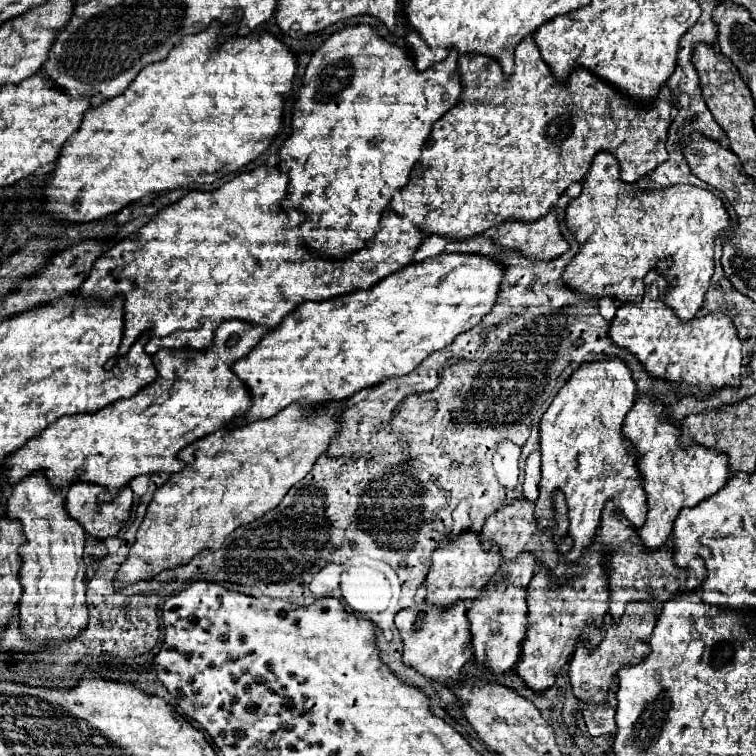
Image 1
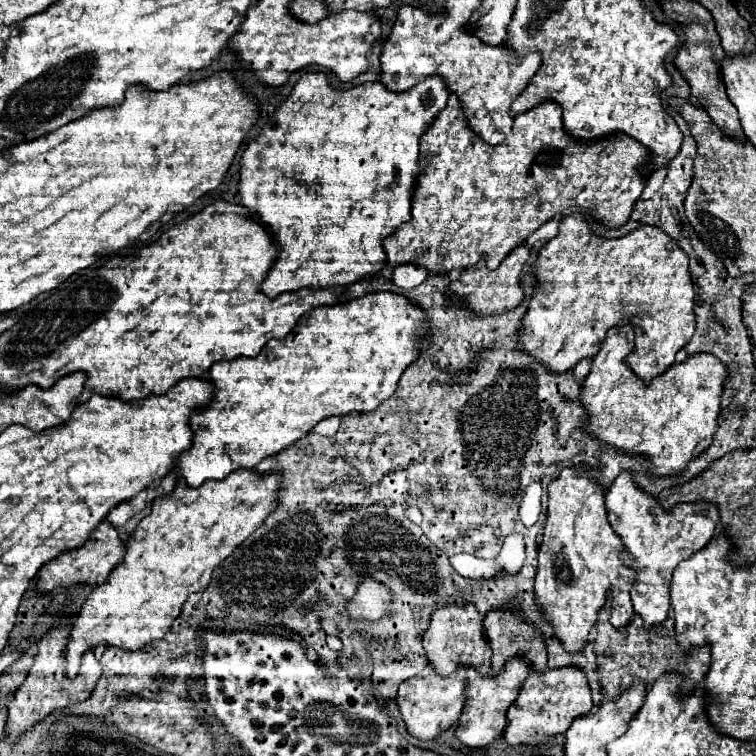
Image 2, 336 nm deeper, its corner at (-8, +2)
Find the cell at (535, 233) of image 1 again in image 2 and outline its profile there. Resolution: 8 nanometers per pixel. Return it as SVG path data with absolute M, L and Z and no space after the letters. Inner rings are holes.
M523 242L521 246L509 252L509 256L499 264L497 270L489 270L485 260L481 258L475 266L465 268L457 282L449 284L447 294L461 296L465 304L477 314L501 314L509 308L515 308L525 300L525 286L521 282L521 272L523 272L523 264L529 260L529 254L531 254L531 246Z

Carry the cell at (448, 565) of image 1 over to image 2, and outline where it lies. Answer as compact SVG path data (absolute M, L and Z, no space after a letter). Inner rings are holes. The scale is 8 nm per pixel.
M471 602L449 604L449 606L437 608L431 614L427 632L423 634L423 648L427 652L429 662L435 666L439 674L451 674L453 668L457 668L459 664L469 664L469 666L479 668L483 676L487 676L491 670L493 650L483 632L483 616L479 616L479 610Z

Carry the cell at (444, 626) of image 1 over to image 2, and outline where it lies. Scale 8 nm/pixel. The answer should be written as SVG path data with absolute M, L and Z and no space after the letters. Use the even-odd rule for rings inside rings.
M467 666L455 668L453 674L441 676L441 674L425 674L413 680L405 680L399 686L397 692L397 704L401 710L401 718L407 724L407 730L421 738L421 740L431 740L439 736L443 730L449 726L455 726L459 720L459 714L465 706L465 670Z

